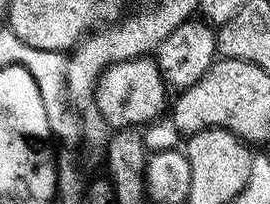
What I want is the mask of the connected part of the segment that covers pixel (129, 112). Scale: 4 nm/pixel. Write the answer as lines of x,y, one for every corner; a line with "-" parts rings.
150,56
134,57
109,66
100,75
99,81
95,84
93,105
99,108
104,123
111,125
112,130
133,129
144,127
143,125
149,124
150,121
157,120
162,113
164,116
169,105
167,92
169,92
169,86
163,80
157,61

